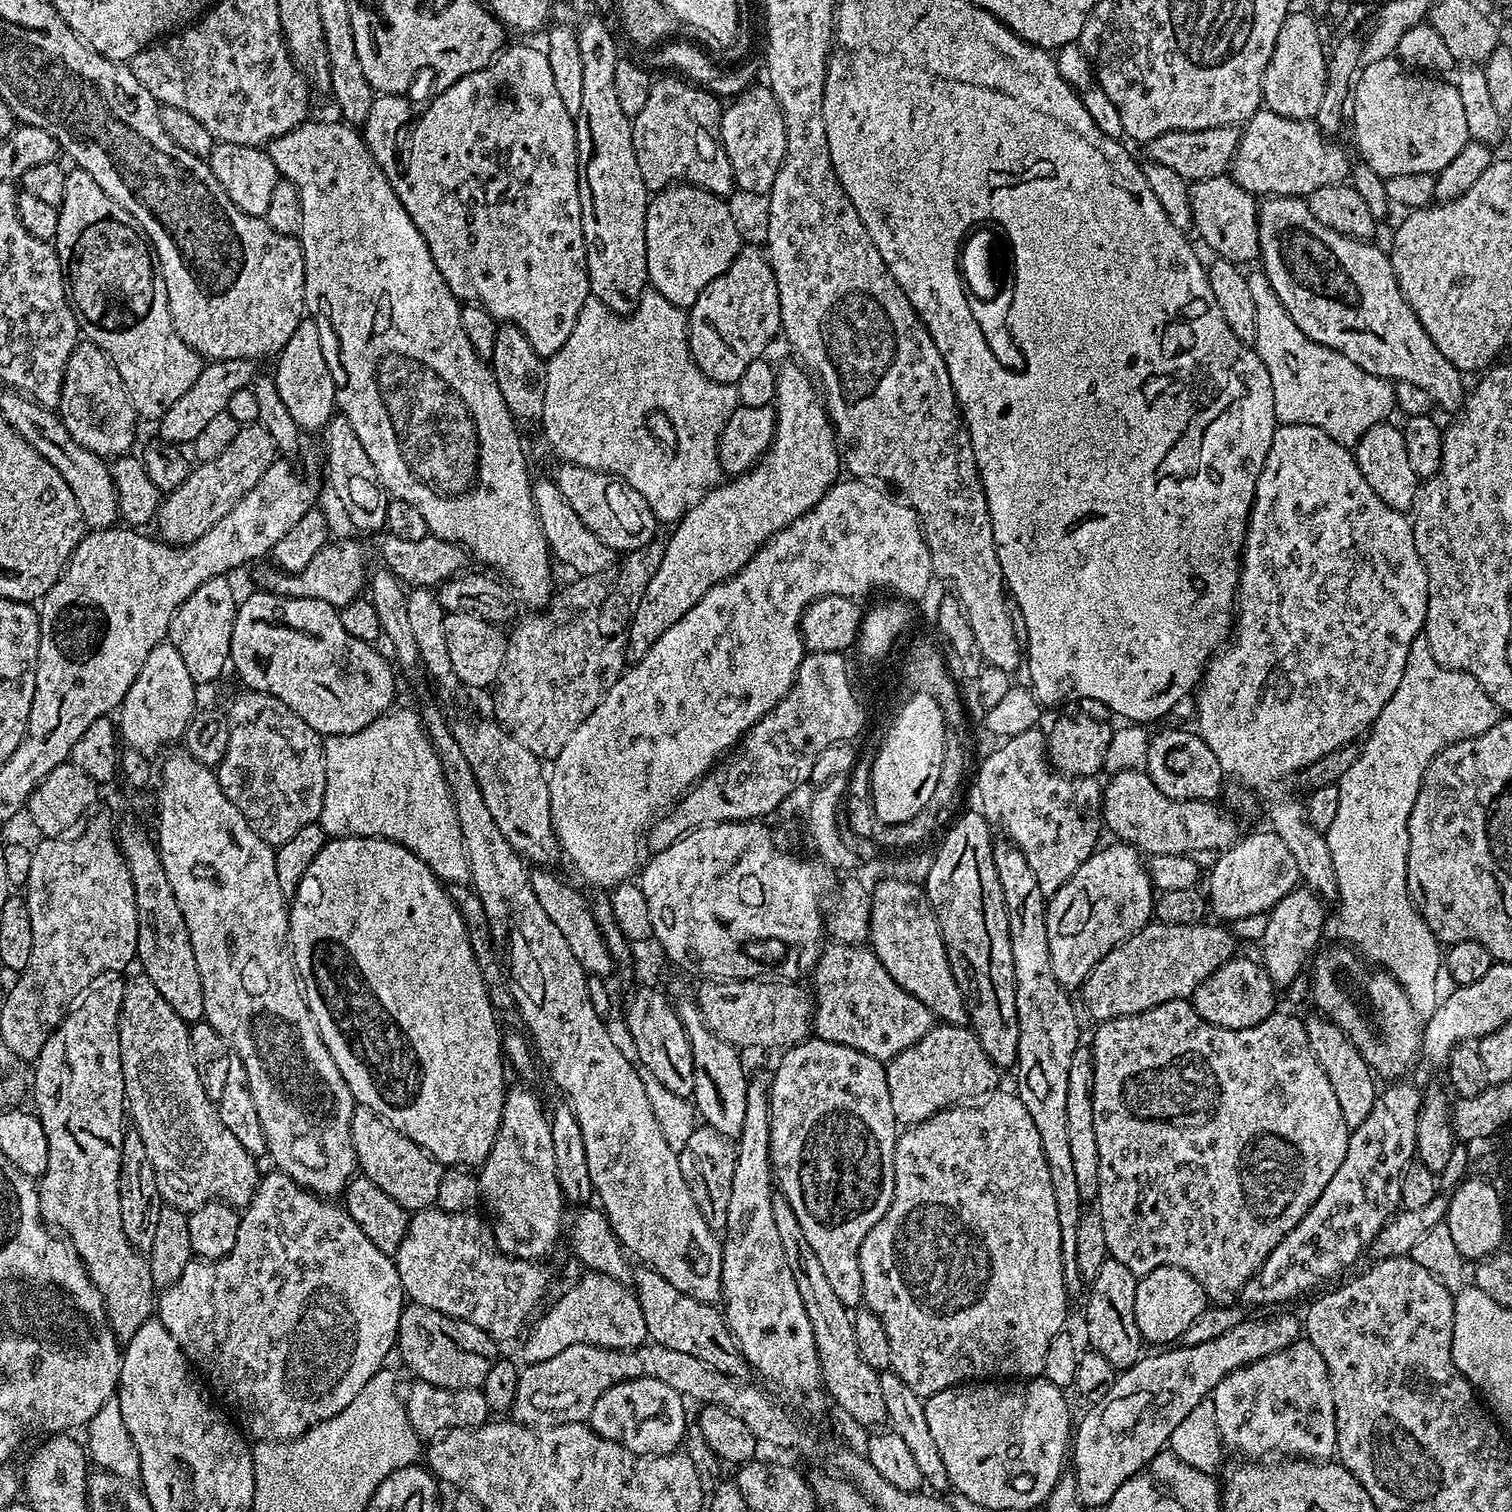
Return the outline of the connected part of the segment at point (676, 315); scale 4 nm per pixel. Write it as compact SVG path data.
M654 290L645 291L644 296L638 302L638 306L632 311L632 315L625 318L611 312L605 304L598 302L598 298L589 295L588 300L578 310L578 322L574 322L574 330L570 330L570 338L562 342L562 350L558 350L553 356L547 357L546 363L546 402L542 406L542 414L539 423L544 424L544 436L548 444L561 457L561 461L569 464L577 464L583 468L599 468L601 472L610 472L613 476L619 476L625 484L632 487L633 493L639 496L643 503L650 506L650 510L656 515L657 521L664 520L669 526L675 525L680 517L704 497L709 488L715 488L721 483L720 459L718 458L718 438L734 410L740 404L737 385L716 384L694 362L688 345L688 317L685 309L679 308L674 302L662 298Z

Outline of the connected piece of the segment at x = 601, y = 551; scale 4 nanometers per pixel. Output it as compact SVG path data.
M537 479L532 486L532 497L538 522L542 522L542 532L546 534L549 553L559 563L561 560L566 567L573 568L577 577L605 575L617 563L616 549L602 542L602 538L598 538L598 534L594 534L594 530L590 530L590 526L586 526L578 514L574 514L570 502L566 502L566 497L562 495L562 490L558 490L555 479Z

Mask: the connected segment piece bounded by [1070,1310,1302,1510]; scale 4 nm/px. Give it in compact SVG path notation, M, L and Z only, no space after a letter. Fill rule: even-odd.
M1288 1310L1277 1311L1280 1312L1277 1316L1264 1316L1261 1320L1246 1318L1238 1326L1226 1330L1222 1336L1210 1342L1202 1342L1198 1346L1172 1346L1167 1350L1157 1351L1160 1352L1157 1356L1141 1355L1140 1360L1134 1362L1134 1366L1123 1369L1117 1375L1114 1386L1110 1386L1108 1397L1091 1405L1081 1420L1079 1417L1074 1428L1074 1439L1070 1444L1070 1468L1076 1477L1078 1498L1085 1509L1103 1509L1110 1502L1110 1498L1114 1498L1118 1486L1125 1484L1132 1476L1143 1473L1151 1465L1152 1459L1165 1451L1170 1434L1174 1434L1182 1418L1186 1418L1190 1410L1201 1407L1226 1374L1258 1362L1301 1339L1301 1317L1291 1316L1284 1311Z

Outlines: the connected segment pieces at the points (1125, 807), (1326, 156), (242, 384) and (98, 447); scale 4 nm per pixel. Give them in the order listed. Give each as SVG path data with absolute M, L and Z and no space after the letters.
M1127 769L1107 777L1102 788L1104 811L1102 824L1113 832L1117 841L1131 844L1148 856L1158 854L1182 854L1192 856L1196 852L1212 851L1219 854L1232 847L1242 835L1237 817L1219 803L1210 800L1175 800L1166 798L1158 786L1154 786L1147 771Z
M1261 107L1243 125L1240 145L1232 159L1232 180L1257 198L1299 196L1306 198L1327 184L1343 184L1350 176L1350 159L1338 145L1329 142L1310 120L1282 118Z
M218 360L205 363L204 369L198 374L198 382L166 410L166 414L158 421L160 427L161 441L177 446L185 446L191 440L196 440L212 424L212 419L216 415L223 413L230 402L230 394L234 390L242 390L249 387L253 382L253 377L258 372L257 365L251 360Z
M77 343L70 354L64 371L58 415L66 430L70 430L70 438L94 454L115 458L133 451L138 423L136 407L130 402L114 362L94 343Z

